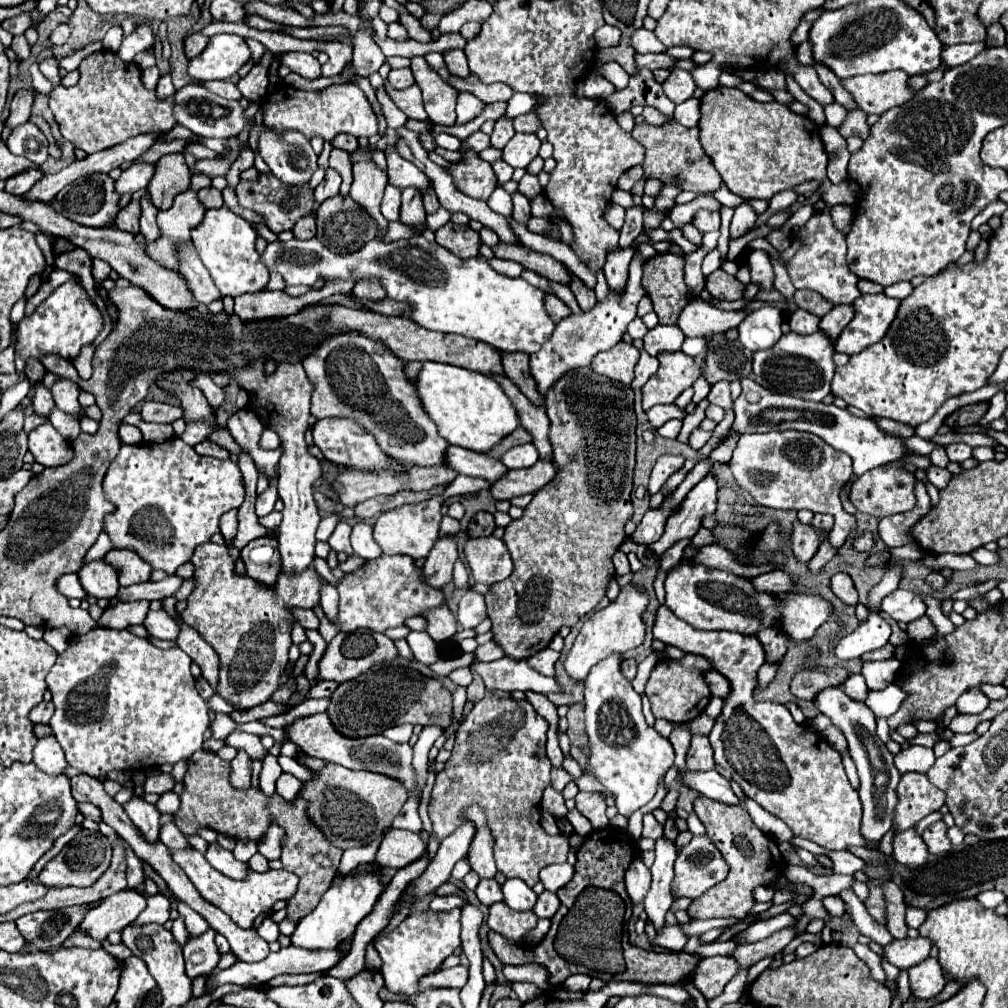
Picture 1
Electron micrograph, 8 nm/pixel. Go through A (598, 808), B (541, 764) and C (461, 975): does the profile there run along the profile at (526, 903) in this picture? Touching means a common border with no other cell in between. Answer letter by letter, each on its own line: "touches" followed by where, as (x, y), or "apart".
A: apart
B: touches (523, 880)
C: apart

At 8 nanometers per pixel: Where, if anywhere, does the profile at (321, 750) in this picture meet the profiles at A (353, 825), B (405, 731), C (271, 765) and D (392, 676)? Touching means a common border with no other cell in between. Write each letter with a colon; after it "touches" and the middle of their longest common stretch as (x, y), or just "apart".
A: touches (370, 771)
B: touches (392, 740)
C: apart
D: touches (343, 732)

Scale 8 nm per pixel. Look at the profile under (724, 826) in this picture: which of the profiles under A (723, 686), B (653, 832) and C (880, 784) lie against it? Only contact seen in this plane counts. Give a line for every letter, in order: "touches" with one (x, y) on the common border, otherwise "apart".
A: apart
B: apart
C: apart

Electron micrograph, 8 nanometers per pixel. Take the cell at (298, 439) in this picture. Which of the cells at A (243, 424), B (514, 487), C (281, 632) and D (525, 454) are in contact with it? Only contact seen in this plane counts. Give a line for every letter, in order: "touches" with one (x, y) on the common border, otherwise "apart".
A: touches (257, 415)
B: apart
C: touches (296, 574)
D: apart

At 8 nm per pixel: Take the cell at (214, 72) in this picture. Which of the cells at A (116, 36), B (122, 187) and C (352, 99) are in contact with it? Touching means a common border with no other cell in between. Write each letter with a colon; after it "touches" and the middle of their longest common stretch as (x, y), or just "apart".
A: apart
B: apart
C: apart

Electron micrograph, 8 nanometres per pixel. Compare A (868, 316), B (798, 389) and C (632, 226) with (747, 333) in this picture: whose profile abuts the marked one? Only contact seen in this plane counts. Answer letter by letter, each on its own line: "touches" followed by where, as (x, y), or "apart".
A: apart
B: touches (769, 347)
C: apart

